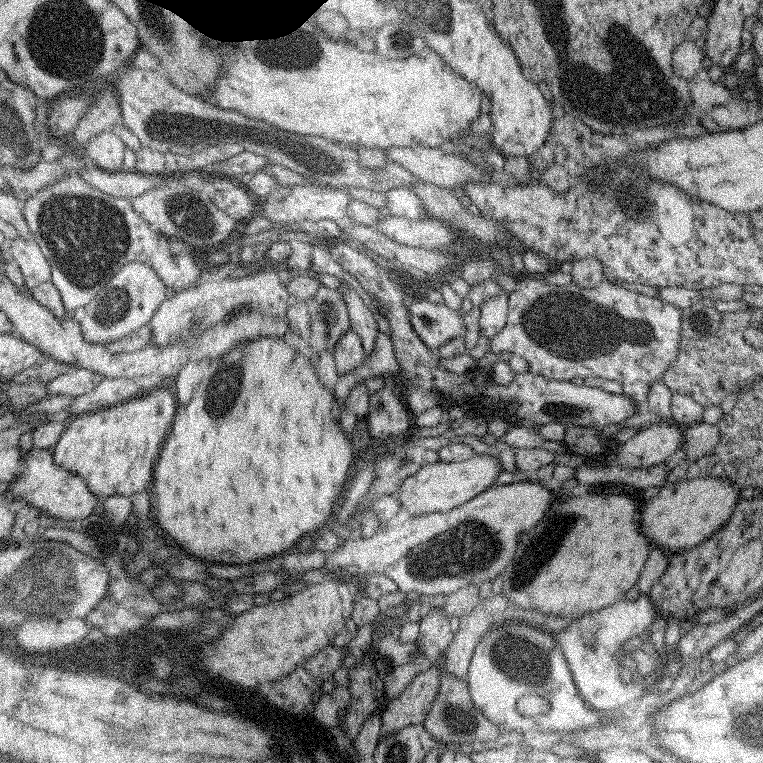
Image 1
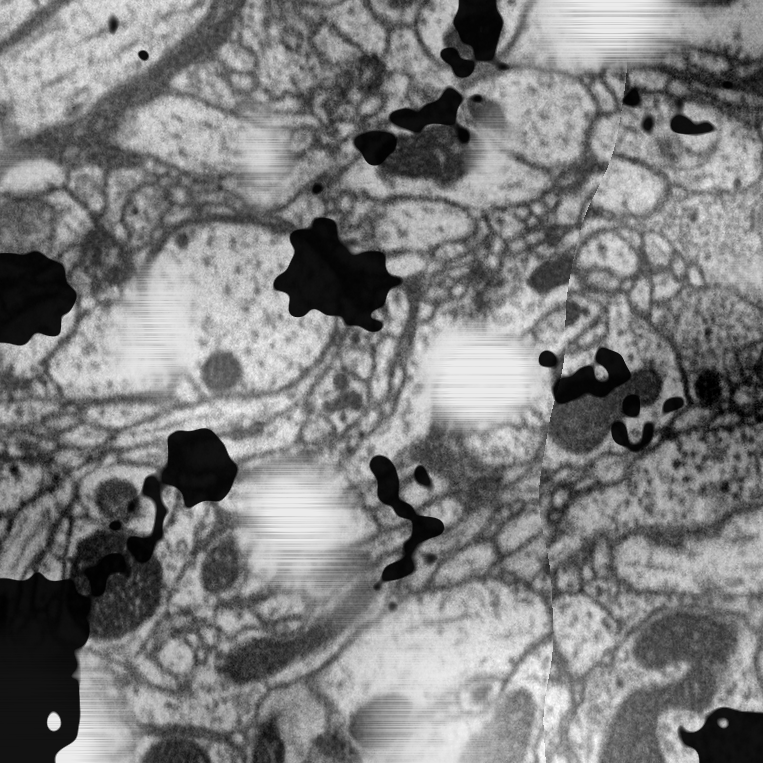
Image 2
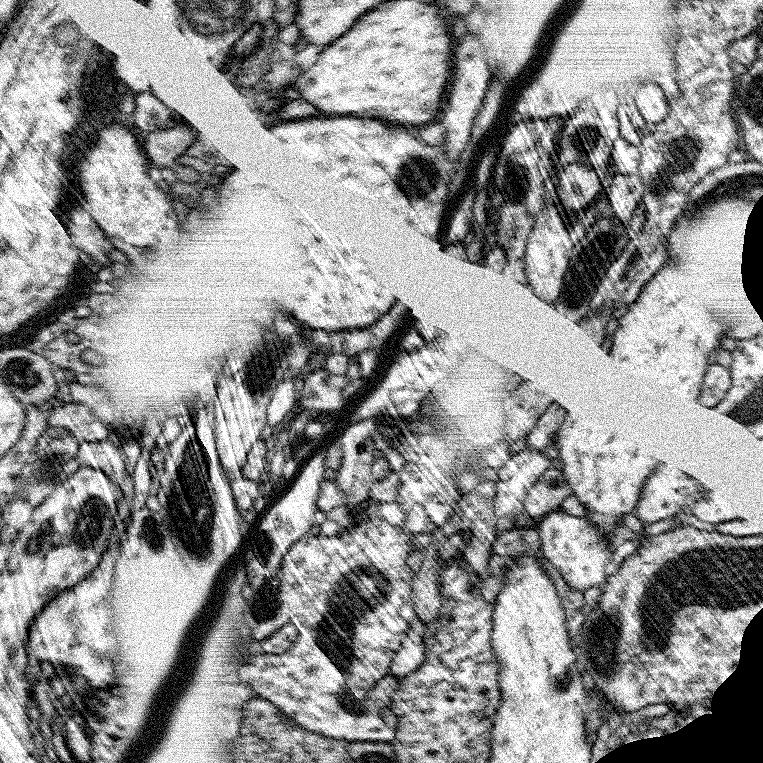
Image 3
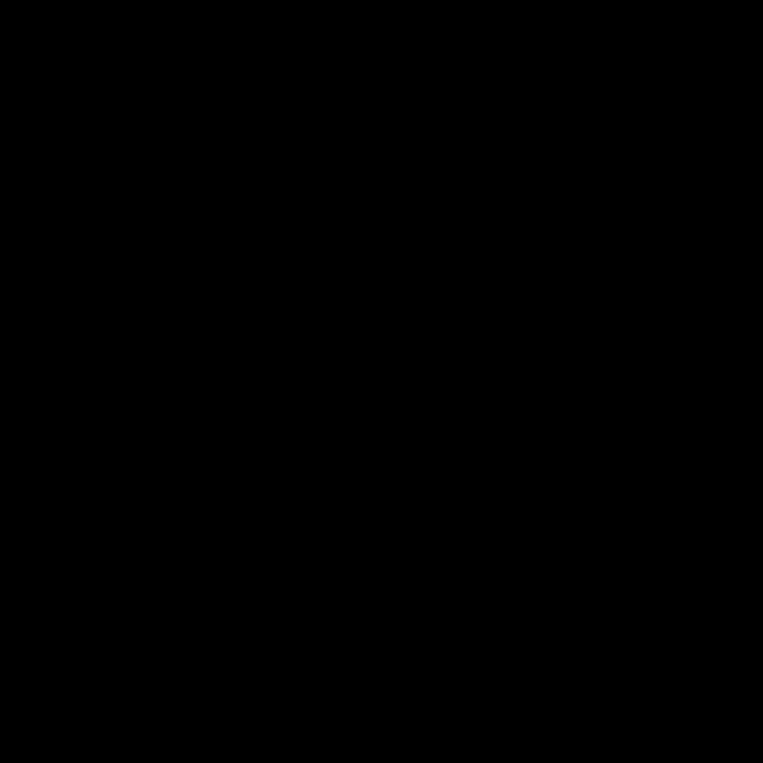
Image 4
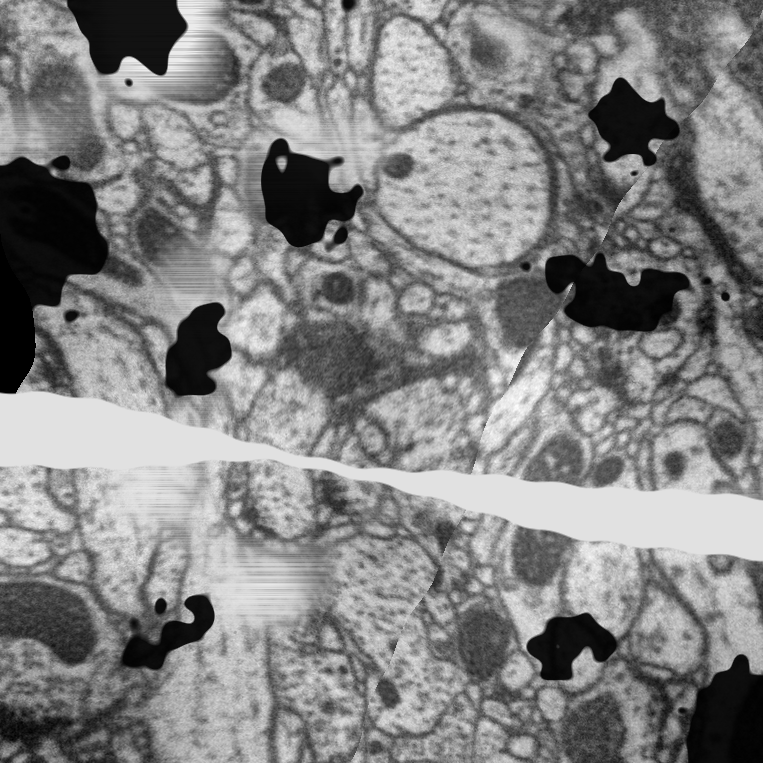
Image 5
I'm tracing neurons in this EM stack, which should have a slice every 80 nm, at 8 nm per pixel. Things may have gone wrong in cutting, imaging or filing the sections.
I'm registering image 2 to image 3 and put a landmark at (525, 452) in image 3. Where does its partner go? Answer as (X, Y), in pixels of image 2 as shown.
(484, 546)

